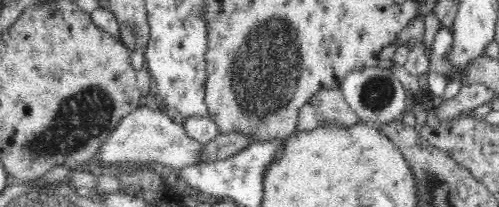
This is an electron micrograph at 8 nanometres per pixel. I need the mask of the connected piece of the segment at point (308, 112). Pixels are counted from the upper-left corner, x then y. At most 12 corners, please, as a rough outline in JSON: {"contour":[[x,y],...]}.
{"contour":[[320,91],[299,109],[297,130],[360,119],[340,91]]}

